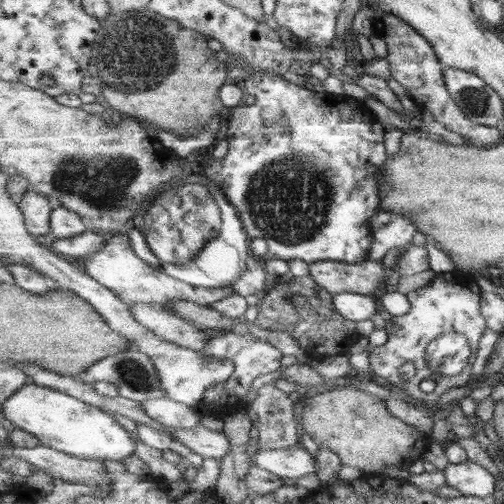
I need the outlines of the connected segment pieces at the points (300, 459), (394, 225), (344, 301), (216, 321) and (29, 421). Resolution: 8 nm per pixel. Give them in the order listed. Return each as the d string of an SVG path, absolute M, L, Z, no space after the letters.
M305 448L261 449L251 456L251 463L281 478L297 479L317 473L313 456Z
M397 215L389 226L374 228L369 259L381 261L385 258L385 254L393 248L400 252L404 251L410 246L411 240L417 232L419 232L419 227L415 225L415 221L409 215Z
M341 293L335 295L333 303L341 315L349 320L369 320L379 312L379 301L372 295Z
M173 299L172 311L187 320L196 322L203 328L223 330L229 328L231 324L235 324L233 318L223 316L218 310L187 299Z
M27 383L5 402L3 417L35 435L41 444L79 458L123 462L133 457L137 450L137 437L109 411L35 383Z

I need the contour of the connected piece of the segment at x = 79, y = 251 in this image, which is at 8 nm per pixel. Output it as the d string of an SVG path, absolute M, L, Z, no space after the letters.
M90 227L83 234L77 234L69 238L56 238L51 247L63 257L75 260L87 258L103 248L106 236Z

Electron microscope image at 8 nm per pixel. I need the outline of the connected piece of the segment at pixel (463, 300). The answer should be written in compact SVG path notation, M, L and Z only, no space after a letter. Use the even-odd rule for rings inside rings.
M437 273L436 276L425 285L408 292L407 297L411 301L411 310L405 316L393 316L386 324L385 330L388 335L384 345L376 346L369 351L369 367L376 376L383 377L391 385L395 385L407 392L409 396L419 397L425 401L437 404L437 399L443 392L447 392L451 386L466 388L474 378L474 372L461 372L457 376L444 376L435 374L426 363L427 347L443 333L457 331L469 339L471 347L478 350L479 340L483 338L485 330L488 330L487 319L481 312L481 288L471 273ZM405 362L412 362L416 374L408 379L401 378L399 368ZM423 380L433 380L436 387L432 393L425 393L419 388Z

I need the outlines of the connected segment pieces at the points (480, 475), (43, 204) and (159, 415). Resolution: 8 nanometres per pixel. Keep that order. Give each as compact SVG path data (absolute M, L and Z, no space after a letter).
M467 461L463 464L450 462L444 472L447 476L447 485L461 491L462 495L489 500L497 488L498 481L495 480L495 476L475 462Z
M28 191L19 202L21 212L25 215L25 224L34 236L51 232L51 216L56 203L49 197Z
M153 398L139 402L149 416L172 428L197 428L201 426L201 413L193 407L171 398Z

